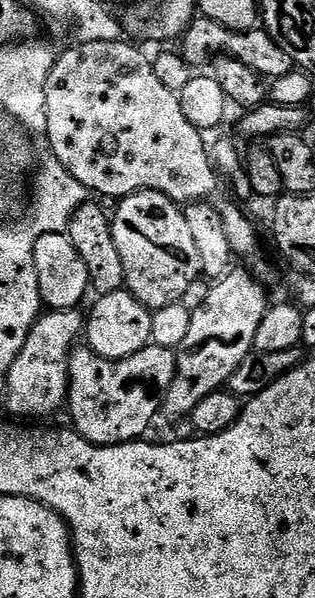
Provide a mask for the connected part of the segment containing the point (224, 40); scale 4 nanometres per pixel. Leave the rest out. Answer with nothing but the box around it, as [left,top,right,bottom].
[179,17,295,81]

